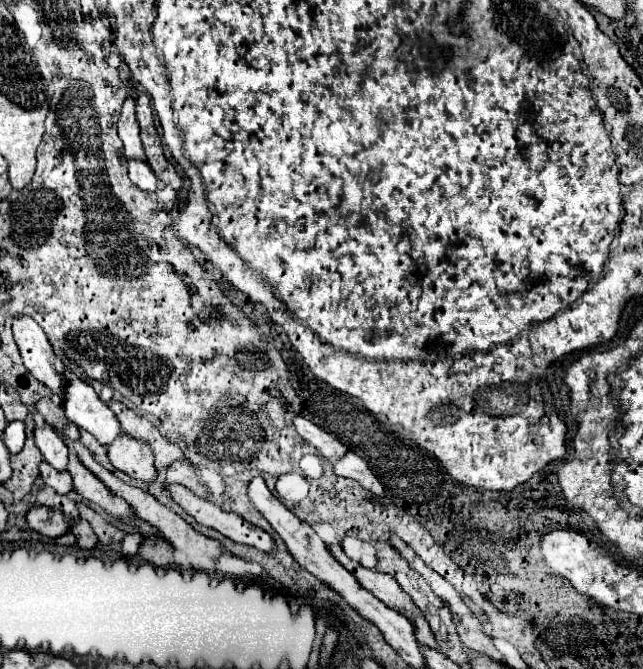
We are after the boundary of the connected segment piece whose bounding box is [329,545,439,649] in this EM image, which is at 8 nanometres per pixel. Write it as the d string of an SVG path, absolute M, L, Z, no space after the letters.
M333 545L329 549L335 555L335 559L361 583L361 587L365 587L367 591L371 591L387 607L391 607L395 611L401 611L413 623L415 633L417 633L417 641L423 647L439 649L439 645L435 641L435 635L433 635L433 631L431 631L425 615L419 611L419 607L413 603L413 599L399 587L399 583L391 575L379 573L379 571L369 571L369 569L361 567L359 563L355 563L353 559L349 559L345 555L345 551L341 549L341 545Z

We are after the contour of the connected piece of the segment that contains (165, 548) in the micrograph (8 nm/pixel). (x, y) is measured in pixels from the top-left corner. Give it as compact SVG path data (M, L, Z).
M159 535L153 537L145 537L145 541L141 543L139 555L143 561L155 565L155 567L167 567L173 563L173 547Z

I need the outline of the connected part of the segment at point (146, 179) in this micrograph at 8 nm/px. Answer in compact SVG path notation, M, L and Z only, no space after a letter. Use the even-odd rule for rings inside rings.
M129 161L129 179L145 191L159 191L165 187L145 161Z

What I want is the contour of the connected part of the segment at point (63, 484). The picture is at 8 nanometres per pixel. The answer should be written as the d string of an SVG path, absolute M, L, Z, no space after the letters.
M41 461L41 479L45 481L45 485L53 487L57 493L65 495L71 491L71 475L67 471L55 471L47 461Z

